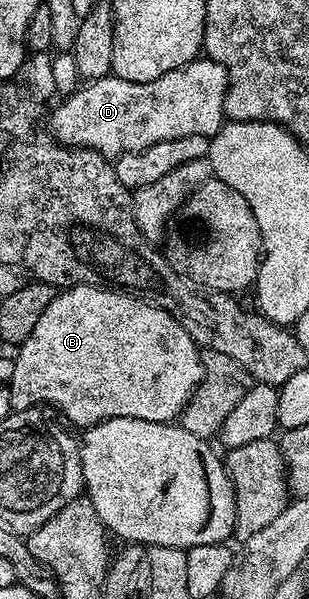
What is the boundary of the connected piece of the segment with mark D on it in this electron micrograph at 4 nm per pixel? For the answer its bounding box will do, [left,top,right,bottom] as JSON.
[51,56,229,160]

